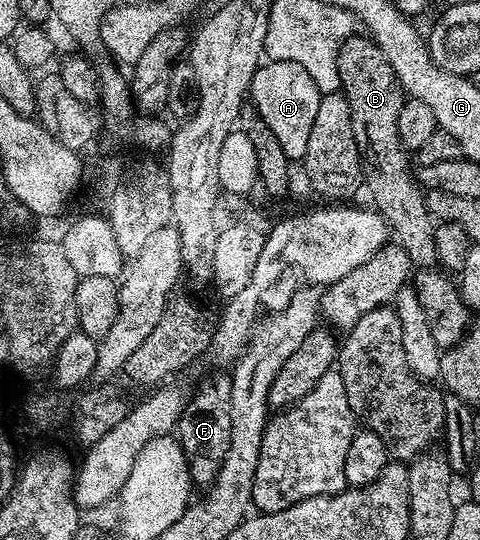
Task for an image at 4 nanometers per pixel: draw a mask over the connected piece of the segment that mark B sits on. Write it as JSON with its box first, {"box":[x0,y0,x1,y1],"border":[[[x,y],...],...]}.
{"box":[338,33,438,269],"border":[[[355,33],[344,41],[338,54],[338,76],[342,82],[340,94],[348,101],[352,113],[352,137],[356,137],[358,155],[362,159],[365,190],[370,190],[370,199],[375,203],[371,204],[386,220],[389,230],[398,234],[397,242],[408,253],[411,264],[422,269],[433,268],[438,263],[434,244],[436,220],[426,208],[423,188],[416,182],[412,167],[410,171],[410,163],[406,160],[408,151],[402,146],[396,129],[404,102],[396,73],[374,40]]]}

